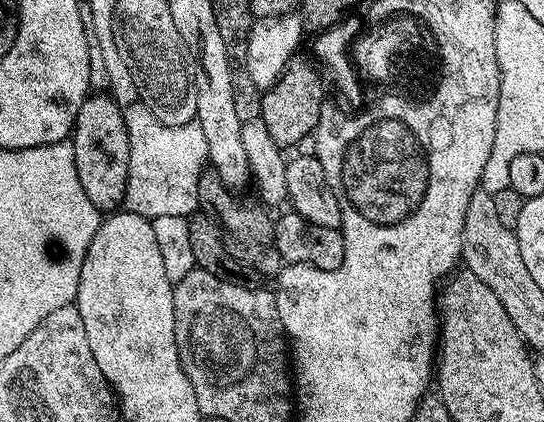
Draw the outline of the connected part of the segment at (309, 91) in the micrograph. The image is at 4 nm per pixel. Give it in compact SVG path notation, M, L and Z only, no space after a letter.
M302 56L291 58L279 79L268 90L262 91L259 103L261 125L281 148L295 146L306 138L308 141L319 123L324 93L325 87L318 72Z

